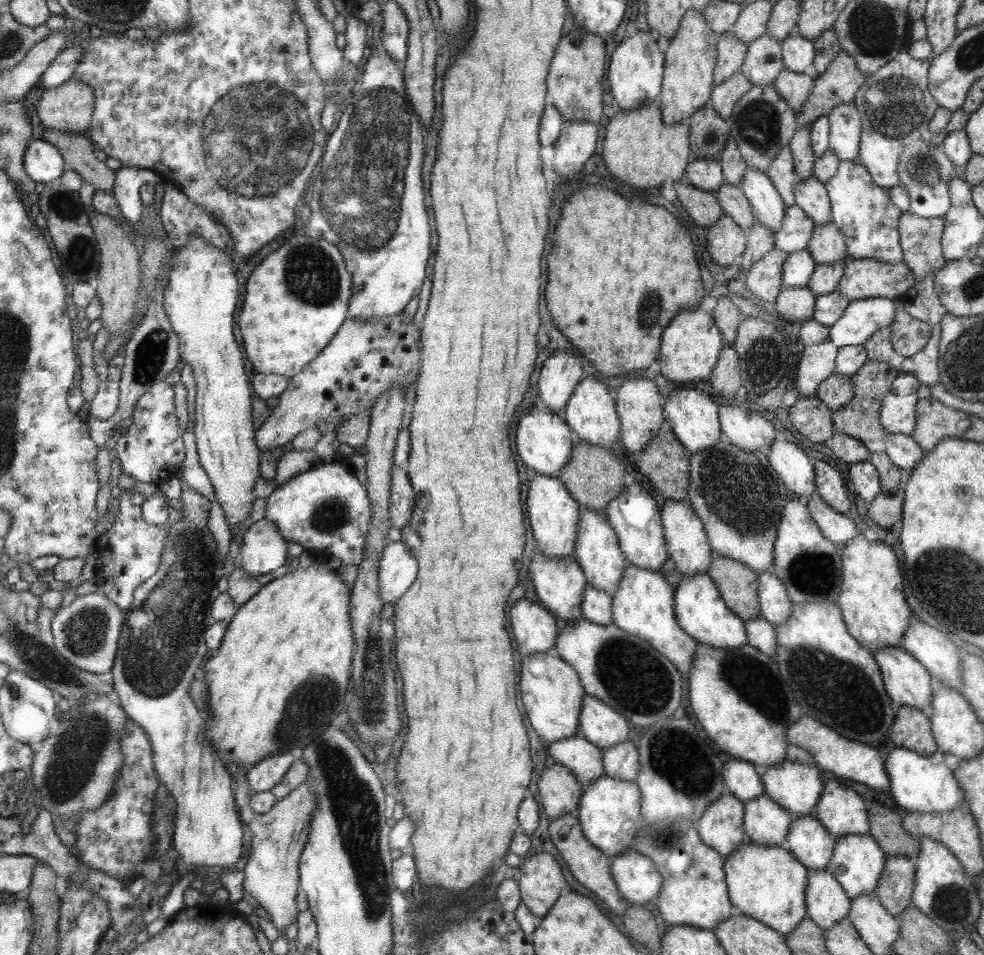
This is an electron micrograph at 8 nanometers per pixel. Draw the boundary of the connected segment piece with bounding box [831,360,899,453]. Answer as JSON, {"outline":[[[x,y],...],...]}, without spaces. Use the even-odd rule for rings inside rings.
{"outline":[[[867,360],[863,367],[853,373],[851,384],[853,384],[854,396],[848,404],[841,405],[836,412],[831,413],[831,421],[834,432],[843,433],[850,437],[860,439],[872,452],[879,453],[884,446],[881,442],[886,436],[884,428],[881,427],[878,413],[882,403],[882,398],[889,391],[893,380],[899,375],[889,364]]]}

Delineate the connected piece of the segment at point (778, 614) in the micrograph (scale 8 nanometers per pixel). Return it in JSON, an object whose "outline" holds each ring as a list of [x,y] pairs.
{"outline":[[[771,571],[757,574],[759,584],[760,616],[773,626],[789,620],[792,616],[792,602],[787,588]]]}

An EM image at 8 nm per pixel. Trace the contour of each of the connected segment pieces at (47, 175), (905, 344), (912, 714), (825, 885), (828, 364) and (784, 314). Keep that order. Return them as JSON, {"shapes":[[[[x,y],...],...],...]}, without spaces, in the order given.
{"shapes":[[[[44,138],[32,140],[25,156],[25,170],[41,187],[54,185],[66,171],[65,158]]],[[[902,298],[894,301],[895,310],[891,326],[892,350],[901,356],[912,357],[924,349],[925,343],[931,336],[931,327],[920,319],[908,315],[902,303]]],[[[901,705],[890,732],[894,747],[916,751],[924,756],[937,751],[928,711]]],[[[826,869],[809,871],[805,898],[807,916],[823,930],[847,918],[851,908],[844,887]]],[[[827,338],[822,343],[804,347],[797,368],[795,386],[800,398],[813,397],[821,382],[835,372],[835,359],[839,348]]],[[[806,286],[782,288],[775,299],[779,318],[804,323],[813,318],[816,297]]]]}

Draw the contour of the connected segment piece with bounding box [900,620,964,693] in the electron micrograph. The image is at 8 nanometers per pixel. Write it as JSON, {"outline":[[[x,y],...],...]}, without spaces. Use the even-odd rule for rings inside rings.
{"outline":[[[915,620],[909,624],[900,646],[912,655],[941,685],[961,693],[964,682],[959,682],[959,658],[955,646],[939,630]]]}

